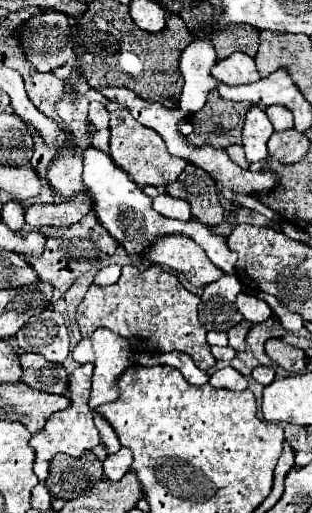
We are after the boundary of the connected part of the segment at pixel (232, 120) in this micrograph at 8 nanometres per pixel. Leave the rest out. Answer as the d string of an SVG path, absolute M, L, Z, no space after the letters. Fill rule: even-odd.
M212 90L208 96L206 106L196 112L190 120L194 124L194 132L188 140L194 146L214 146L214 148L228 148L232 144L242 144L242 126L246 112L254 104L250 102L232 102L220 98L218 90ZM222 126L224 134L216 134L216 128Z

